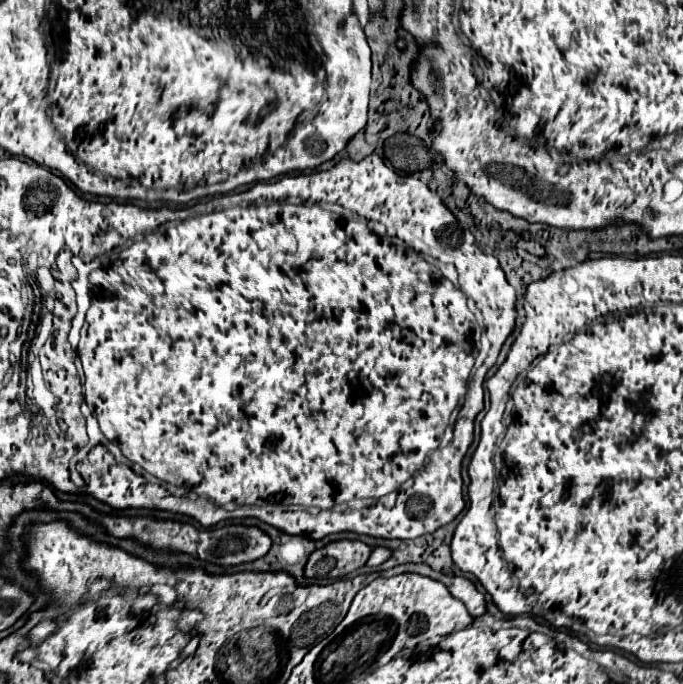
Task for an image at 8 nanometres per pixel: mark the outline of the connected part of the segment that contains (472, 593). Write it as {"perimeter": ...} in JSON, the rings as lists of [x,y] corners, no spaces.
{"perimeter":[[[427,564],[407,566],[407,570],[415,570],[415,572],[421,572],[423,576],[429,576],[429,578],[433,578],[433,580],[443,582],[443,584],[449,588],[449,592],[451,592],[457,600],[461,600],[461,602],[465,604],[465,608],[467,608],[467,612],[469,612],[471,616],[483,616],[483,614],[487,612],[483,594],[475,588],[475,584],[473,584],[469,578],[465,578],[465,576],[447,576],[447,574],[443,574],[443,572],[435,572],[435,570],[433,570],[431,566],[427,566]]]}

